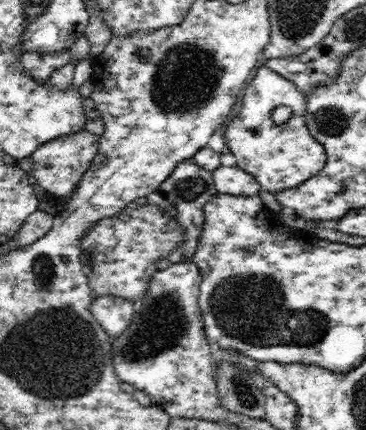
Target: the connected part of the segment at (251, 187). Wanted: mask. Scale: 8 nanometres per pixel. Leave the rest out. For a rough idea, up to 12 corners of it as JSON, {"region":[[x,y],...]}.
{"region":[[237,165],[212,172],[217,192],[258,195],[260,183]]}

